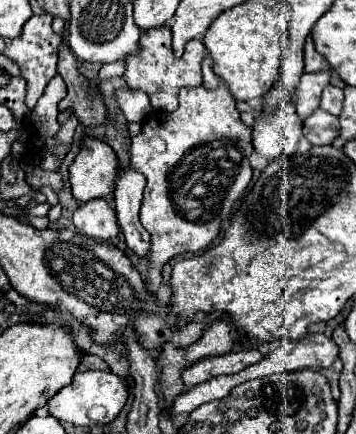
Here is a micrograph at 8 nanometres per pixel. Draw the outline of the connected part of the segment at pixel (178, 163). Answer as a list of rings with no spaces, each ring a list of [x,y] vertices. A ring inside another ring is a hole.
[[[219,83],[215,89],[197,87],[197,89],[179,89],[179,107],[173,113],[155,111],[145,123],[139,135],[131,139],[131,167],[141,171],[147,179],[141,203],[141,223],[151,235],[151,251],[147,257],[149,275],[145,285],[153,295],[157,295],[161,283],[163,265],[181,253],[205,249],[221,231],[221,223],[231,217],[235,201],[241,197],[245,187],[251,181],[249,157],[253,153],[251,145],[251,127],[243,125],[235,99],[229,93],[225,83]]]

